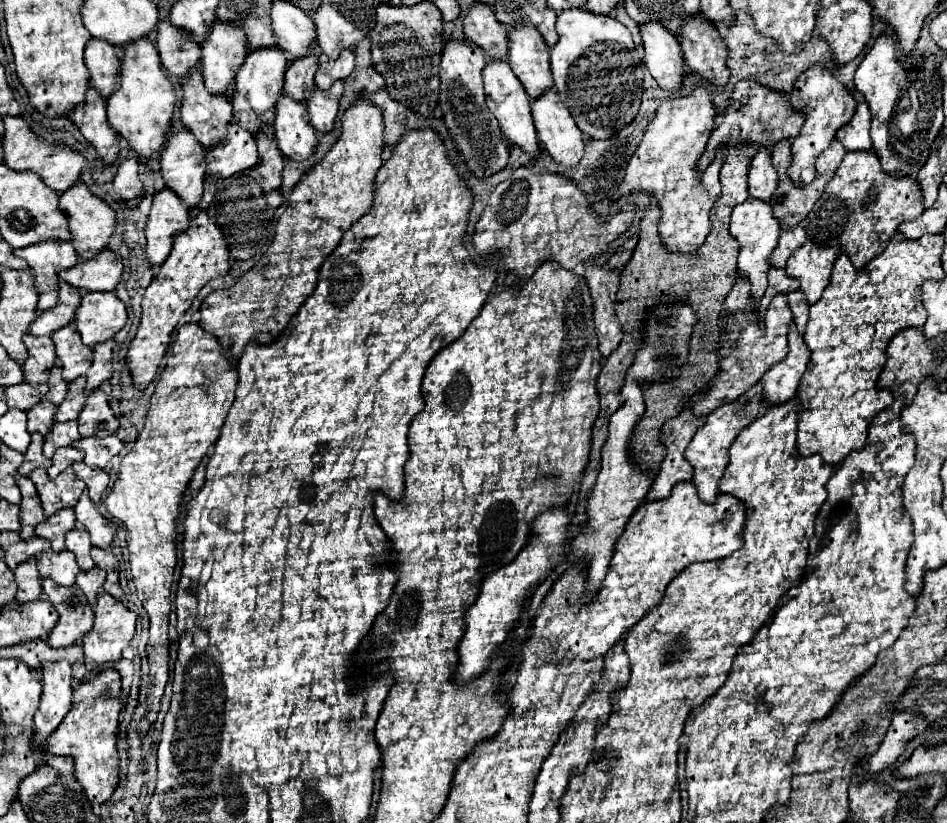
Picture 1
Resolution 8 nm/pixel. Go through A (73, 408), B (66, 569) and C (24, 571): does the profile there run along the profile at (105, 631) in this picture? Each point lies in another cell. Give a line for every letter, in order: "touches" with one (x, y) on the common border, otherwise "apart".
A: apart
B: apart
C: apart

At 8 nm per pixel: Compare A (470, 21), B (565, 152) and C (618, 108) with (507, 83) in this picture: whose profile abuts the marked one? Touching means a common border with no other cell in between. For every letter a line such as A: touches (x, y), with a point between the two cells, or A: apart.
A: touches (498, 59)
B: touches (534, 125)
C: apart

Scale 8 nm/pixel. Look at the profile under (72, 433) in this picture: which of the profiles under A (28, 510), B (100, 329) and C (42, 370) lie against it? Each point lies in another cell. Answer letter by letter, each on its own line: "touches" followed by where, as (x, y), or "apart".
A: apart
B: apart
C: apart

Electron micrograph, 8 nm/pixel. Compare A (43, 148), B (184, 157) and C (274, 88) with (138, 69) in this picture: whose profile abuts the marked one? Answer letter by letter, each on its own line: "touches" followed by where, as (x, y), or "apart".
A: apart
B: touches (165, 142)
C: apart

